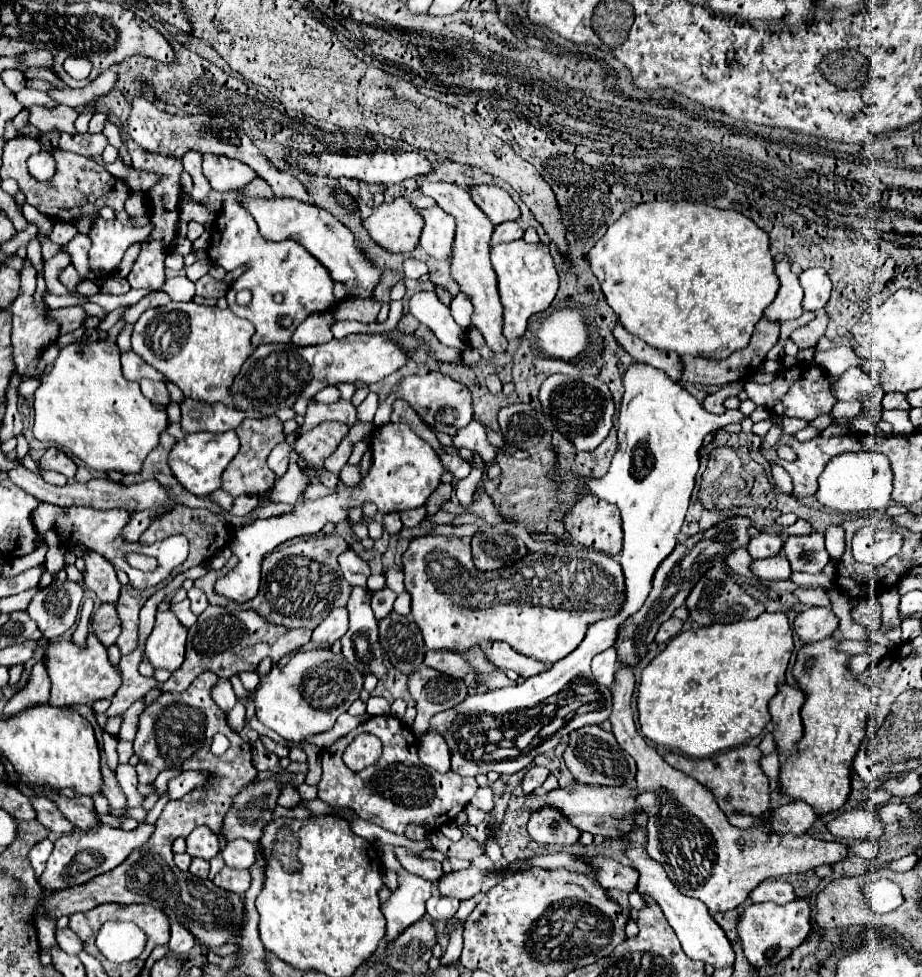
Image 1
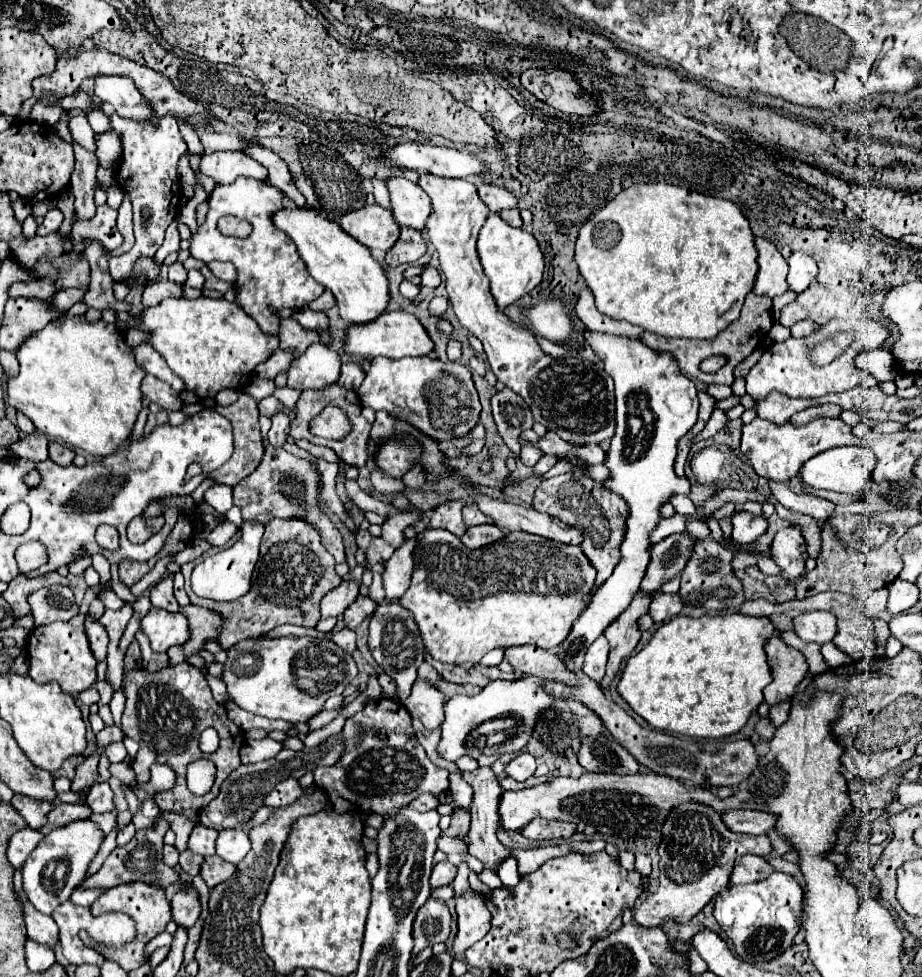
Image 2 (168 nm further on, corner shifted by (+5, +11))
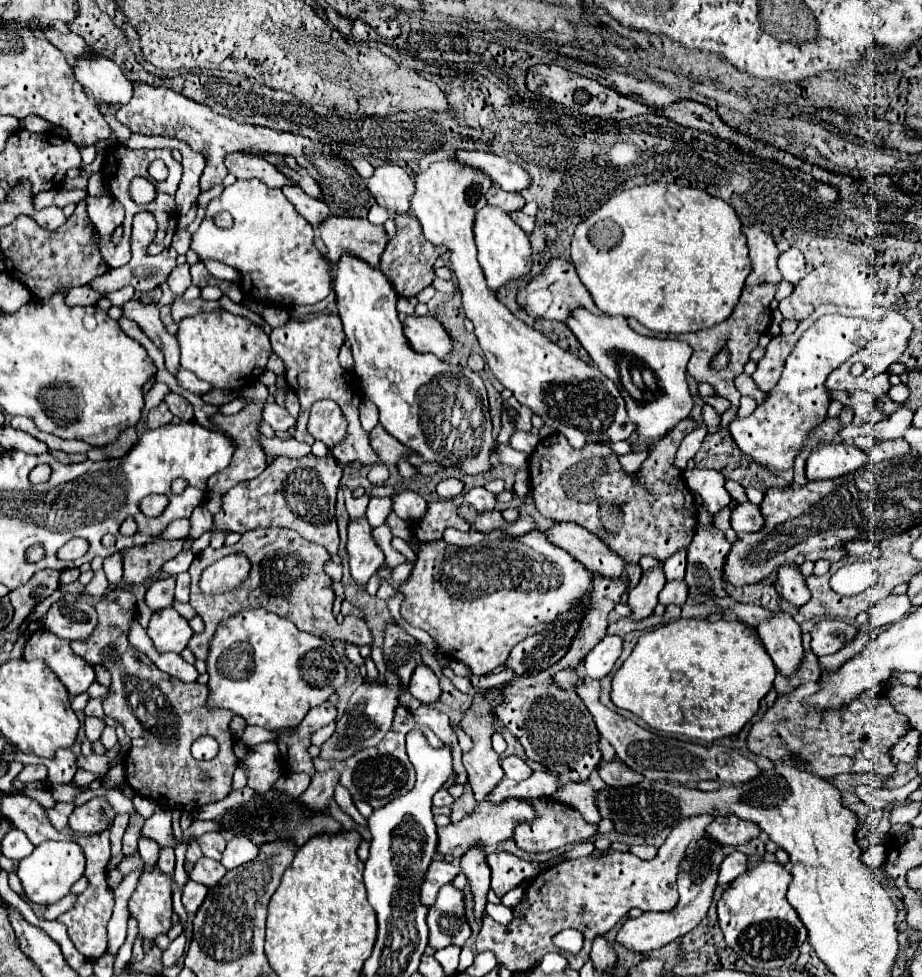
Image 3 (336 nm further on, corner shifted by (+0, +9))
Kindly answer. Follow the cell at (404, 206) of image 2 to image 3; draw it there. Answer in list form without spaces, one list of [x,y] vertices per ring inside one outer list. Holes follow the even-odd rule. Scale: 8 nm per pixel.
[[[382,164],[374,168],[374,174],[366,180],[376,204],[390,214],[404,214],[410,210],[410,196],[414,194],[414,182],[408,172],[398,164]]]

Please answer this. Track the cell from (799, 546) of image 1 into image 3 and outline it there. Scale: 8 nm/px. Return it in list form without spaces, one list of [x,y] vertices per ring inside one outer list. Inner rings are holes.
[[[782,566],[778,570],[778,588],[784,600],[800,608],[810,600],[810,590],[804,584],[804,578],[798,572],[798,566]]]

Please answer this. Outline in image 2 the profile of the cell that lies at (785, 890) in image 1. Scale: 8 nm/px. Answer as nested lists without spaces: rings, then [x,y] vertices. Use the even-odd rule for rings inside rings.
[[[741,856],[735,862],[733,874],[731,874],[731,884],[751,884],[757,880],[765,880],[765,876],[771,876],[775,868],[761,856]]]

